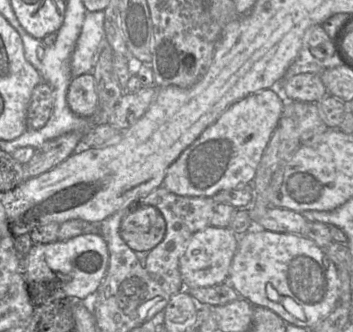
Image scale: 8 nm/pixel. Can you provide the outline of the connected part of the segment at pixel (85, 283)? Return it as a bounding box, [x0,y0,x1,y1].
[22,231,108,307]

